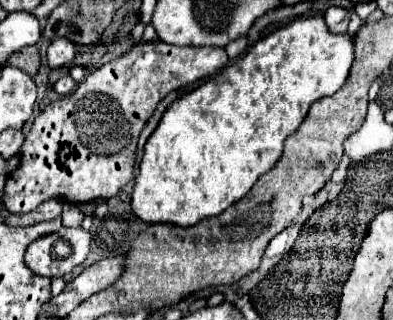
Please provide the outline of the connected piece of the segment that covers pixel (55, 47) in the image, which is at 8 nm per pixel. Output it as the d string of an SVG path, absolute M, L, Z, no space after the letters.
M56 37L48 47L48 65L52 69L64 67L74 59L74 55L76 55L76 45L66 37Z

